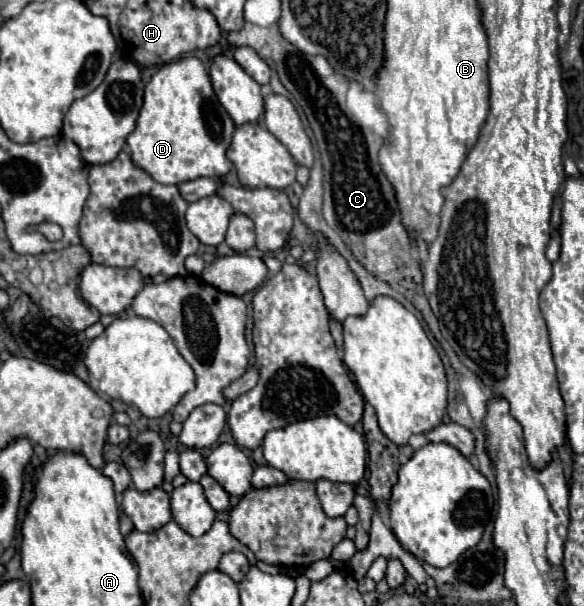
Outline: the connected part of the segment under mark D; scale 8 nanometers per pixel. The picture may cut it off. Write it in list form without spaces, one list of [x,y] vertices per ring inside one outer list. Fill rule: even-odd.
[[[181,58],[161,66],[145,84],[143,106],[127,146],[133,162],[159,184],[181,184],[201,176],[221,178],[233,168],[225,156],[233,130],[235,122],[217,102],[205,64],[199,58]]]

